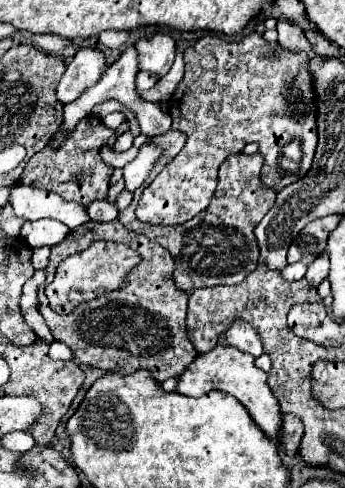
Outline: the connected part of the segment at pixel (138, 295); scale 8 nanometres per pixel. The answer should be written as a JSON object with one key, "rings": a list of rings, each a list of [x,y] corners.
{"rings":[[[113,220],[113,222],[85,222],[81,226],[77,226],[75,230],[71,230],[67,234],[67,238],[53,246],[51,248],[51,258],[49,258],[49,266],[47,266],[47,280],[45,284],[49,284],[55,276],[55,268],[57,264],[79,252],[79,250],[85,250],[89,244],[93,244],[95,240],[111,240],[111,242],[119,242],[119,244],[125,244],[133,250],[139,252],[141,256],[141,262],[137,264],[137,268],[133,268],[133,272],[129,272],[127,276],[127,286],[119,288],[117,292],[107,292],[105,296],[99,296],[99,298],[93,298],[89,302],[83,302],[77,310],[73,310],[71,314],[57,314],[49,302],[47,302],[47,296],[43,292],[39,292],[39,310],[53,334],[55,340],[59,342],[65,342],[71,350],[73,350],[73,356],[83,362],[83,364],[89,364],[89,366],[95,366],[95,368],[101,368],[101,370],[113,370],[113,372],[119,372],[119,374],[131,374],[135,372],[137,368],[145,368],[145,370],[151,370],[155,380],[157,382],[163,382],[167,378],[179,378],[181,372],[185,372],[185,368],[195,360],[197,352],[189,340],[189,334],[187,334],[187,324],[185,324],[185,314],[187,314],[187,300],[189,300],[189,294],[181,288],[175,286],[175,280],[173,280],[173,270],[175,270],[175,262],[171,258],[171,254],[161,248],[159,244],[151,242],[147,236],[143,234],[137,234],[137,232],[131,232],[127,230],[119,220]]]}

